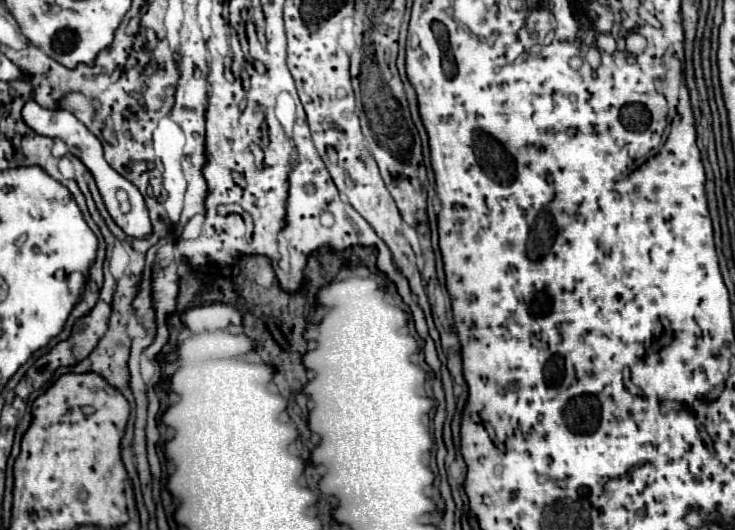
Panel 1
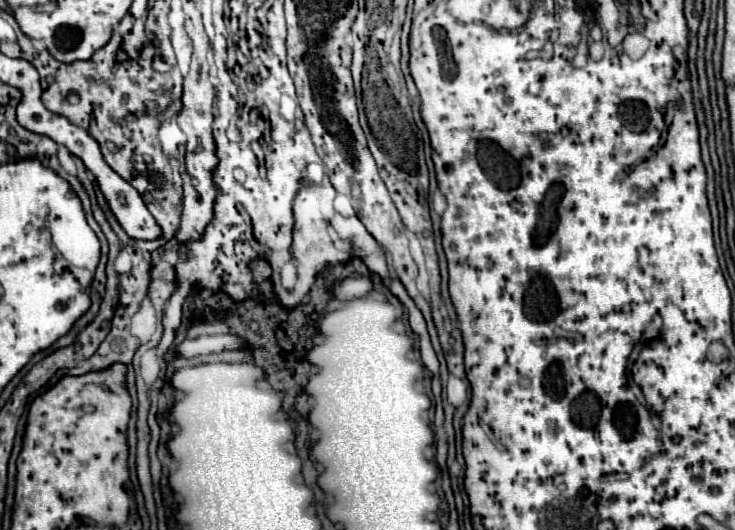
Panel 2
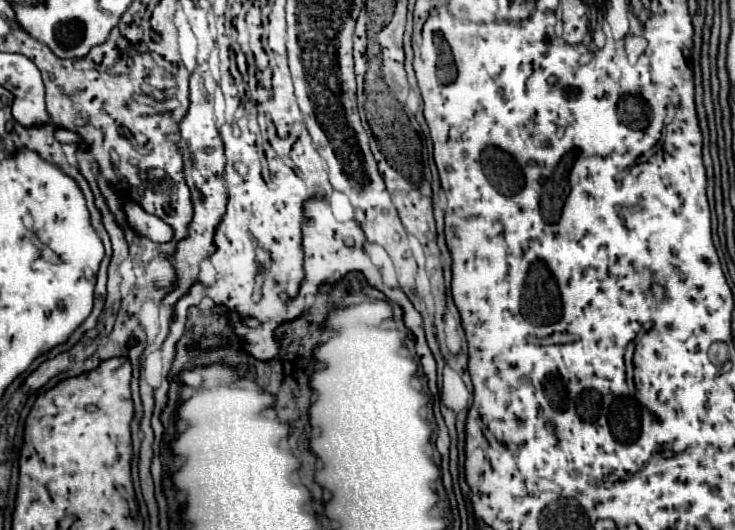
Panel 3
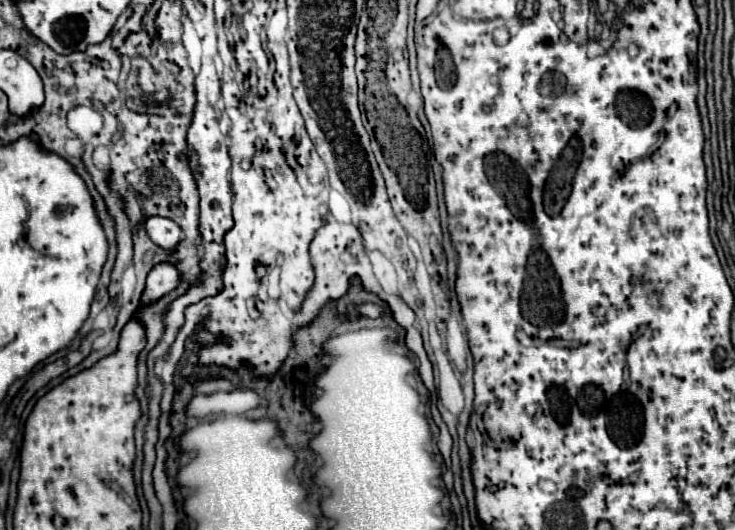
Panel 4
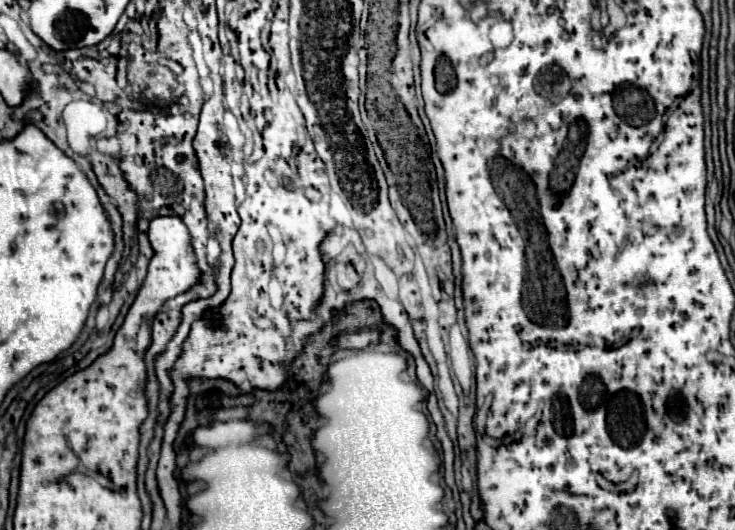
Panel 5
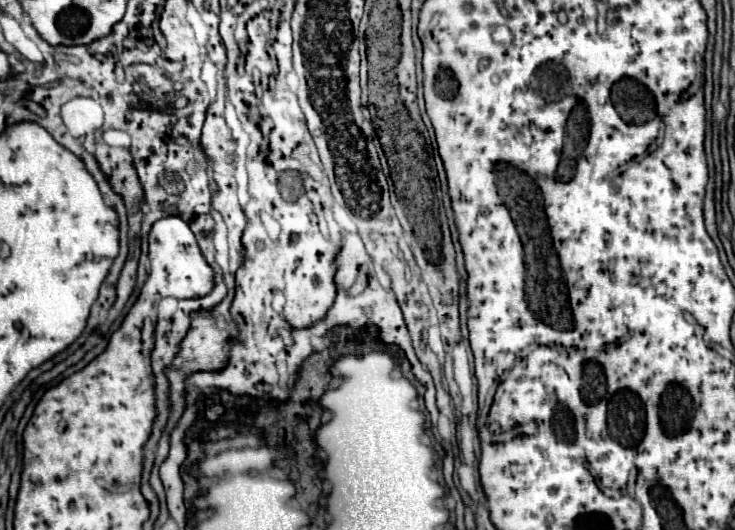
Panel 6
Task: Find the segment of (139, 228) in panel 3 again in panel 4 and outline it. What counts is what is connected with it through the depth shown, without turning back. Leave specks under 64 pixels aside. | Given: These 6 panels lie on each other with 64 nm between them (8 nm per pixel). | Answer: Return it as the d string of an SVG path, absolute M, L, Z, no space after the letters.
M162 216L148 218L146 232L148 232L150 240L166 252L176 252L176 246L182 240L182 228L174 220L162 218Z

